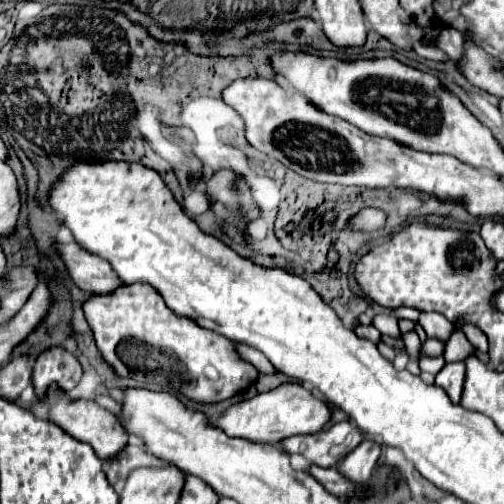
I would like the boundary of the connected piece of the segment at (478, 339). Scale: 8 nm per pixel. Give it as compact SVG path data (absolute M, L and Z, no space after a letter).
M465 325L465 327L463 327L463 333L465 333L465 337L469 339L469 343L471 343L477 351L487 353L487 337L485 337L483 331L479 331L479 329L473 327L473 325Z

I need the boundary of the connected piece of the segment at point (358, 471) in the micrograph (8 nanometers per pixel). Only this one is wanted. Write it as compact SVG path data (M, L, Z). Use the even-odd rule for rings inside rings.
M365 439L359 447L355 447L339 465L339 471L355 481L355 483L365 483L369 481L369 475L371 471L375 469L377 465L377 459L381 455L381 443L377 441L371 441L371 439Z

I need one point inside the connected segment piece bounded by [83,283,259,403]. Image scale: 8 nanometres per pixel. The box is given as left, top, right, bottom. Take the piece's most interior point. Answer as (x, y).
(137, 334)

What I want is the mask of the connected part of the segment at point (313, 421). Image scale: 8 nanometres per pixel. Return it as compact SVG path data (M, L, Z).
M283 383L273 391L259 393L249 401L241 401L227 407L219 419L210 422L213 427L219 427L231 437L247 439L253 443L279 443L293 435L307 435L323 429L329 417L331 417L329 407L317 397L313 397L313 393L307 391L303 385Z

